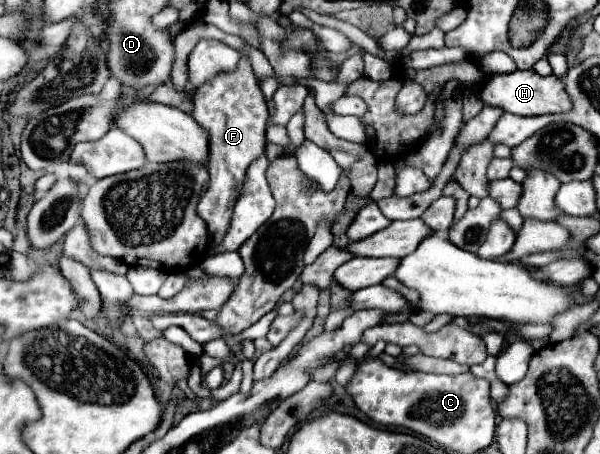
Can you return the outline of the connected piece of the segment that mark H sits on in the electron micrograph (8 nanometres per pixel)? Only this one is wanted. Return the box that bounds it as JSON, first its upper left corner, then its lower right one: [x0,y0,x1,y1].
[479,71,573,117]

